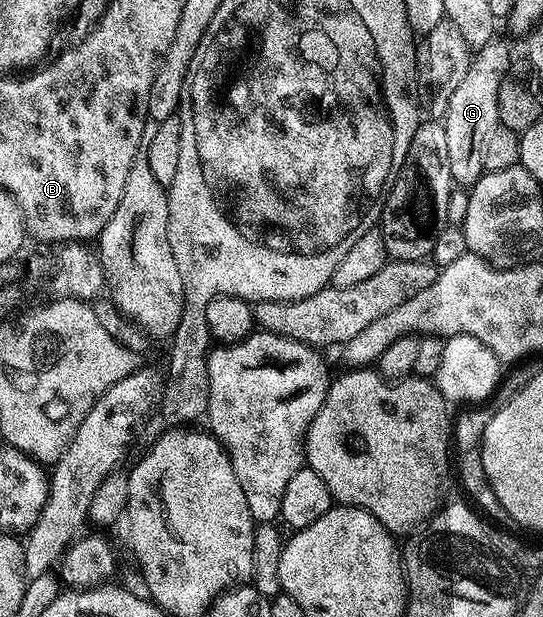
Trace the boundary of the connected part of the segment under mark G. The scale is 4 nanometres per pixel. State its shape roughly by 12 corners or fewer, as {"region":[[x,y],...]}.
{"region":[[502,38],[472,55],[441,114],[456,185],[484,174],[513,57]]}

